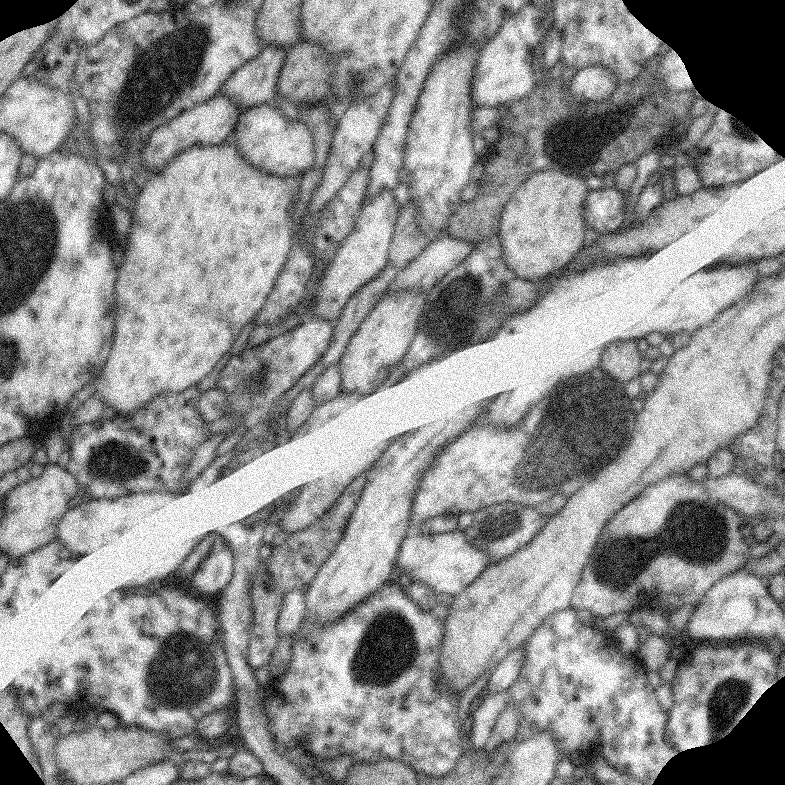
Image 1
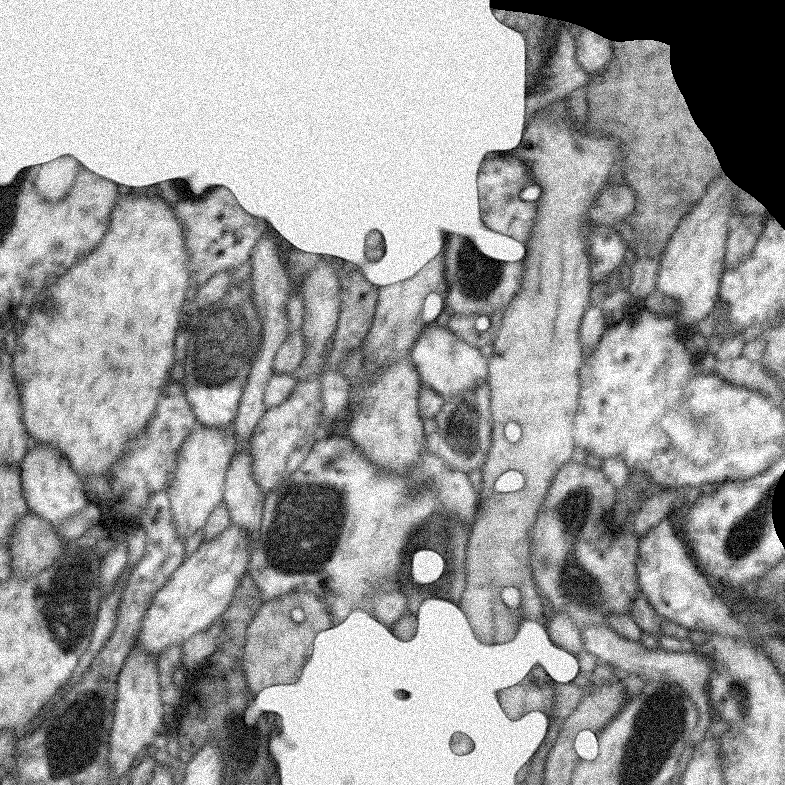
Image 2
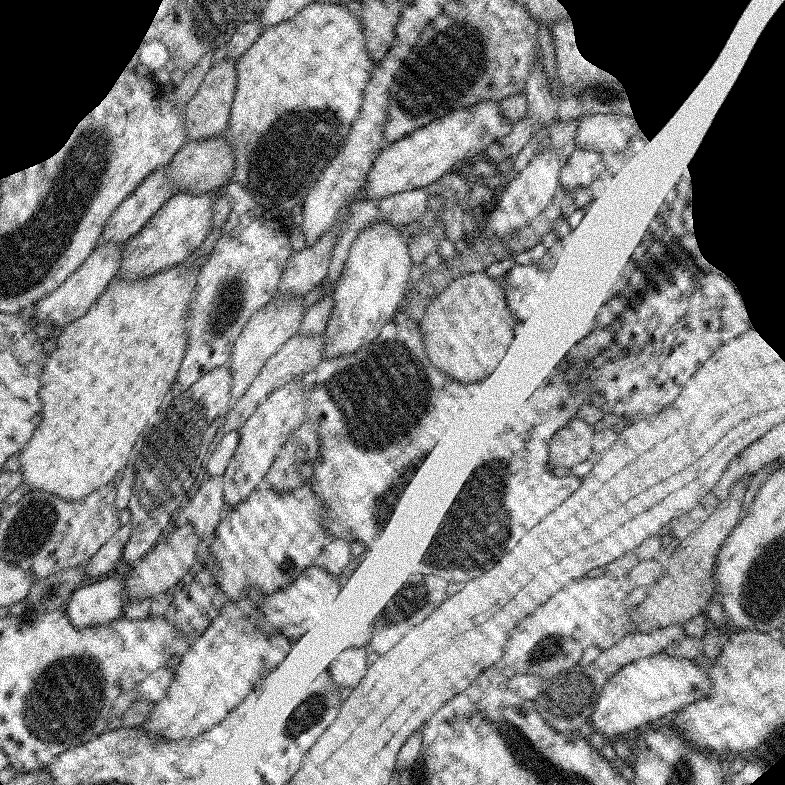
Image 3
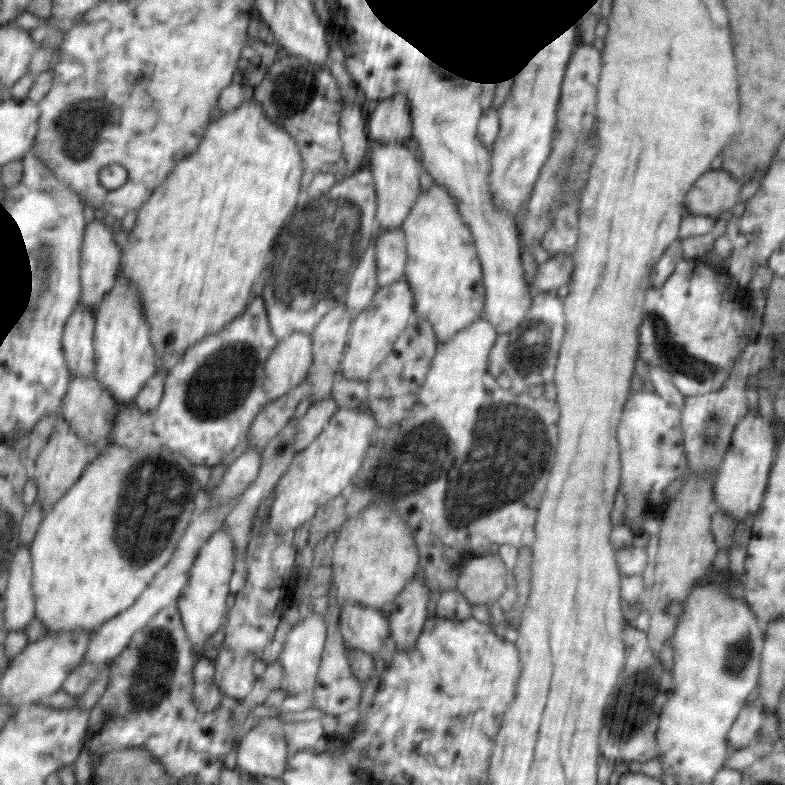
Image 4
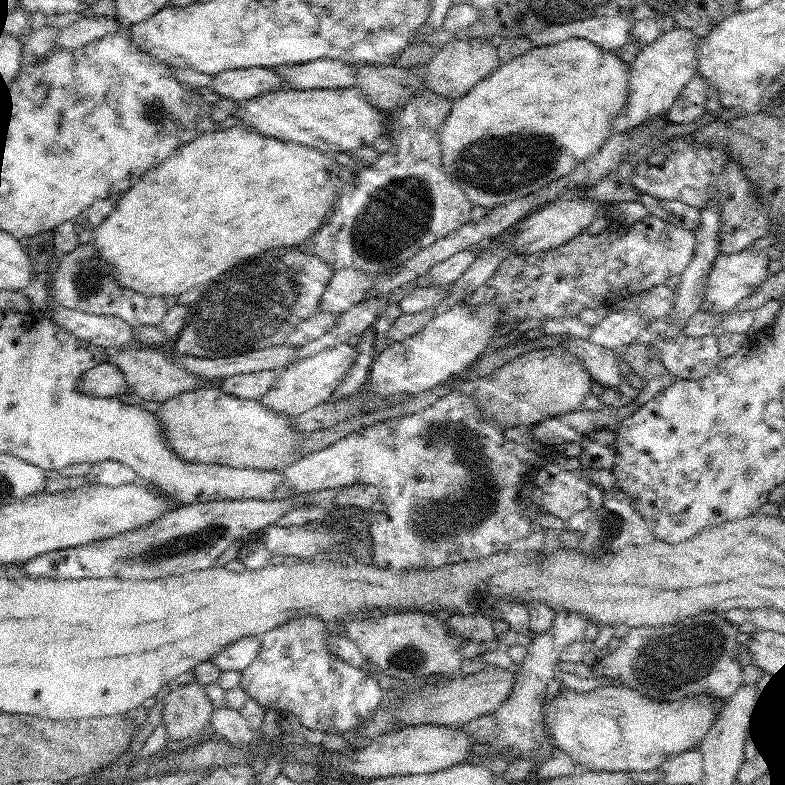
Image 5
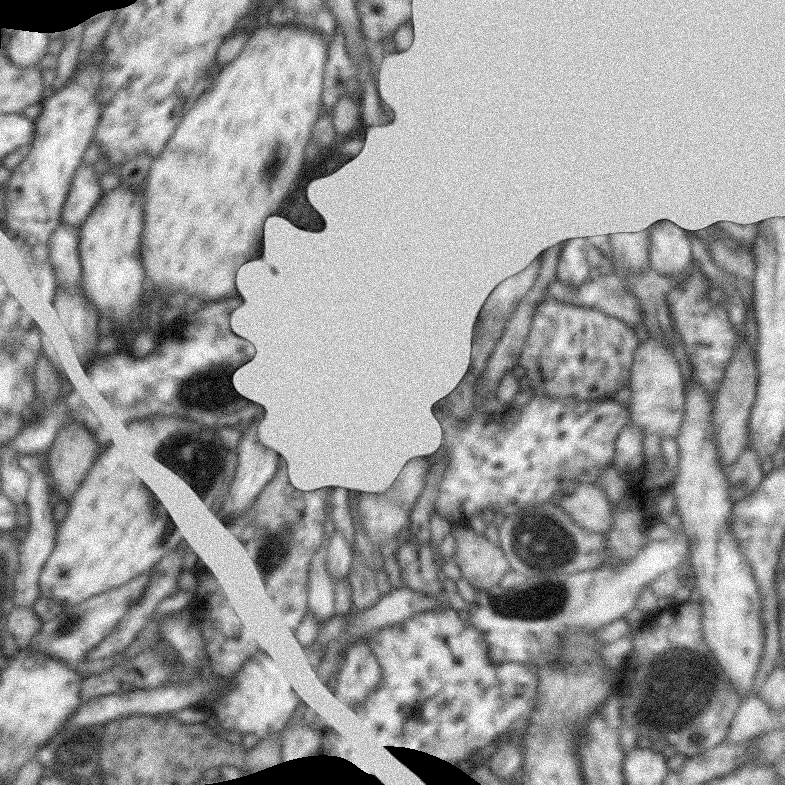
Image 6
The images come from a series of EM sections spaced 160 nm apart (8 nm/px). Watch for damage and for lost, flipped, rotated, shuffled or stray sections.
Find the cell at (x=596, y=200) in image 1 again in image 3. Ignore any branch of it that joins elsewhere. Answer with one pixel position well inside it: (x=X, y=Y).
(x=529, y=293)

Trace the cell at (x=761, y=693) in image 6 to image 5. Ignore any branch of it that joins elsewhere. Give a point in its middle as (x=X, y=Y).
(x=686, y=768)

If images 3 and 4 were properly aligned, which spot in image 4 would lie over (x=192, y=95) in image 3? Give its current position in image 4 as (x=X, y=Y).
(x=38, y=475)

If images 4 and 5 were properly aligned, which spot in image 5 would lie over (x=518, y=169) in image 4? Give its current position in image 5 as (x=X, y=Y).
(x=163, y=507)

